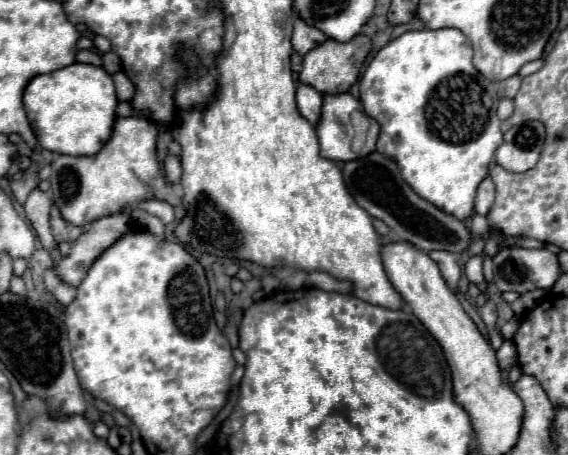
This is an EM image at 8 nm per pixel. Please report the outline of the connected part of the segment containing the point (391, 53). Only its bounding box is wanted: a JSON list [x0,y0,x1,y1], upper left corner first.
[360,29,502,221]

